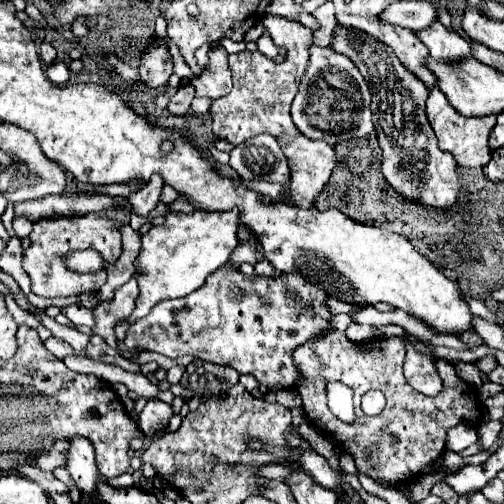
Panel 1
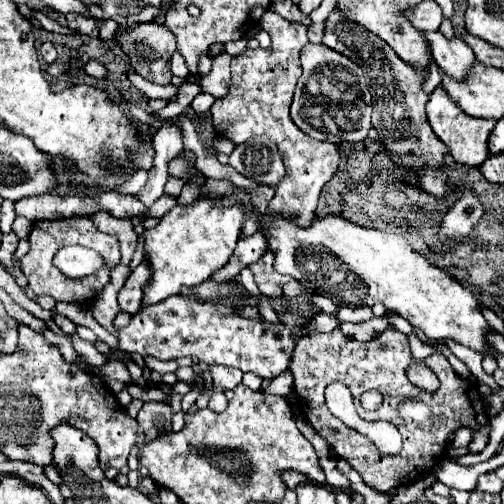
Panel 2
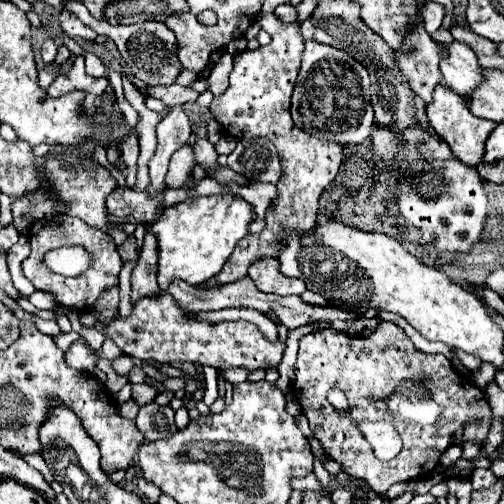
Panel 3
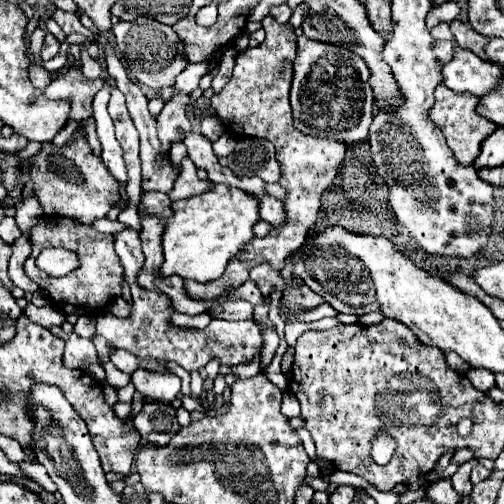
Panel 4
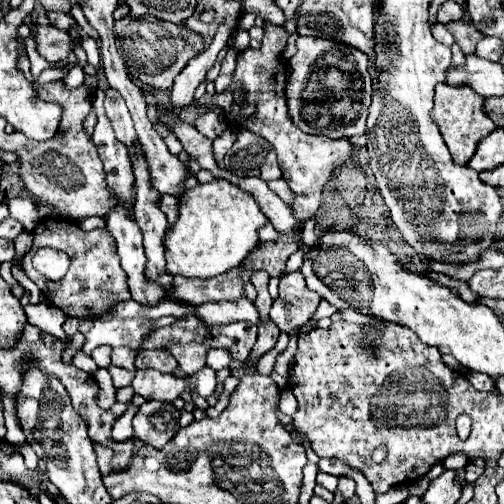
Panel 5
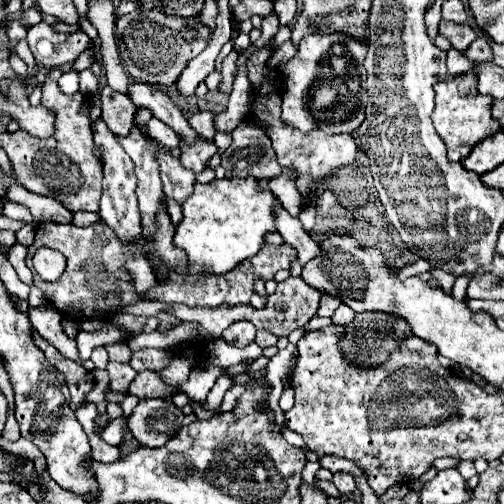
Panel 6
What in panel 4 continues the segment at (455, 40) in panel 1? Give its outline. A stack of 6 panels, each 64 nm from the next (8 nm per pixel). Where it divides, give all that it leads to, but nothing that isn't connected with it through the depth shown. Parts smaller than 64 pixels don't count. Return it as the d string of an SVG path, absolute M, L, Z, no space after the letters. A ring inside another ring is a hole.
M456 46L454 58L442 66L444 84L454 92L470 92L474 96L482 96L496 86L502 70L498 64L480 60L474 52Z

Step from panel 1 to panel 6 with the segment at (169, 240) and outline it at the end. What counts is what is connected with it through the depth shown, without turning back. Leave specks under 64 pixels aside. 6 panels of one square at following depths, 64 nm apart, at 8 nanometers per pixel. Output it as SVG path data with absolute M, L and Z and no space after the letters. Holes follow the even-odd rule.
M222 178L214 180L210 184L194 184L194 192L184 200L182 204L182 220L176 226L174 232L174 246L182 250L188 260L184 266L176 266L174 270L178 274L226 274L234 266L238 266L242 260L252 258L264 244L264 234L270 230L276 230L274 218L272 218L272 204L276 198L272 198L272 192L264 190L258 180L252 178Z

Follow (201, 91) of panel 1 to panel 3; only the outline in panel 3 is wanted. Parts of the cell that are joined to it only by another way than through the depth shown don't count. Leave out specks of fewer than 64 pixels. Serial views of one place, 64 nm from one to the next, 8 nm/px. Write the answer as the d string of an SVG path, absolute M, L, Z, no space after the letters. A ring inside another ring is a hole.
M224 52L220 56L220 60L214 64L214 68L208 74L208 90L214 96L224 94L224 90L228 88L228 76L232 72L232 56L228 52Z

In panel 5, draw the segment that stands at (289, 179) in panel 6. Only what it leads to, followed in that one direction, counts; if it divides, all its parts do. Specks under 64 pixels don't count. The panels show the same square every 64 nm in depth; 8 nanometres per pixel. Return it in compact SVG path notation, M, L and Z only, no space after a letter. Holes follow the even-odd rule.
M280 178L280 180L276 180L276 182L270 182L268 188L272 188L272 192L276 192L288 206L292 206L292 190L288 188L286 180Z

